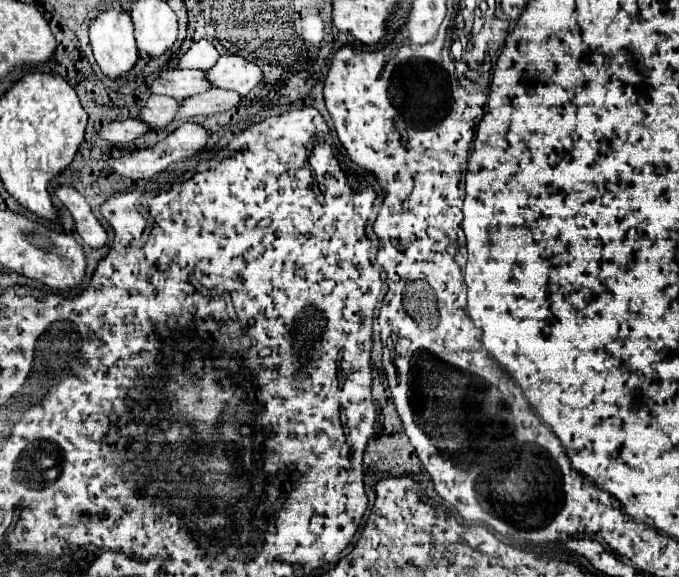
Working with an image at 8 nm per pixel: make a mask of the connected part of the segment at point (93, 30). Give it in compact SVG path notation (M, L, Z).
M106 10L90 20L90 44L96 64L108 78L124 76L138 60L134 24L128 12Z

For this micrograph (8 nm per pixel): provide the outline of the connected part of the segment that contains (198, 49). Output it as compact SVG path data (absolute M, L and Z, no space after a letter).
M198 40L184 54L178 56L178 68L194 68L194 70L210 70L218 60L218 52L212 42Z

